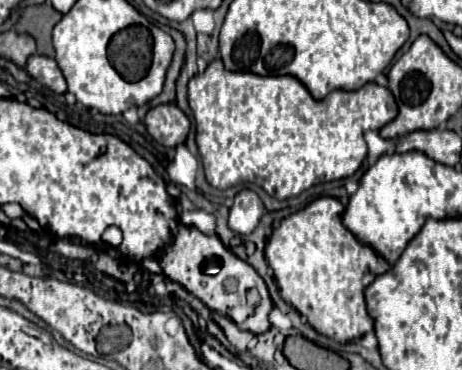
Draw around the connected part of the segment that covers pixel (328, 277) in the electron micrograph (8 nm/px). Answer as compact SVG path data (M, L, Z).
M319 197L311 201L307 207L303 207L297 213L291 213L285 217L277 229L273 229L271 237L267 239L265 245L265 257L267 263L273 269L279 295L285 303L293 305L301 315L307 317L307 321L323 335L347 343L355 337L363 337L367 331L373 329L373 321L367 313L365 307L365 297L363 291L365 287L377 277L383 275L389 267L387 261L381 259L371 247L359 243L341 223L343 215L343 203L337 201L335 197Z

